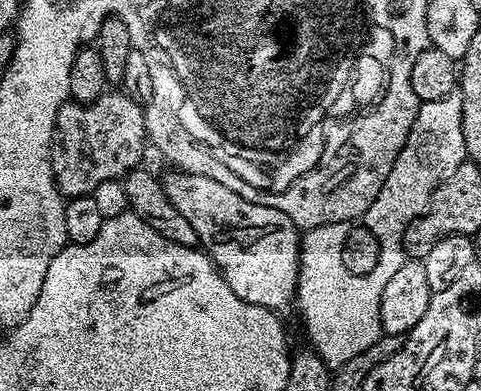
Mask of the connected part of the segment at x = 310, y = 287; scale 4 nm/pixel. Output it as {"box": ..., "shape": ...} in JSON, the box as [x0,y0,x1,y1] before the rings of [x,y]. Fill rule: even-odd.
{"box":[295,223,407,368],"shape":[[[332,223],[331,225],[319,225],[308,228],[300,236],[301,256],[297,262],[297,294],[295,296],[295,307],[301,310],[301,319],[305,322],[305,331],[309,334],[308,346],[312,348],[320,359],[324,359],[330,368],[337,368],[341,361],[351,361],[355,353],[363,353],[375,341],[381,338],[383,332],[379,321],[379,301],[387,281],[407,261],[405,250],[401,247],[401,242],[397,239],[397,231],[393,235],[385,235],[385,239],[379,242],[379,258],[381,263],[375,261],[375,269],[366,275],[352,275],[350,271],[344,270],[341,266],[341,250],[343,241],[347,237],[350,224]],[[337,326],[341,326],[341,339],[333,335],[337,331]]]}

